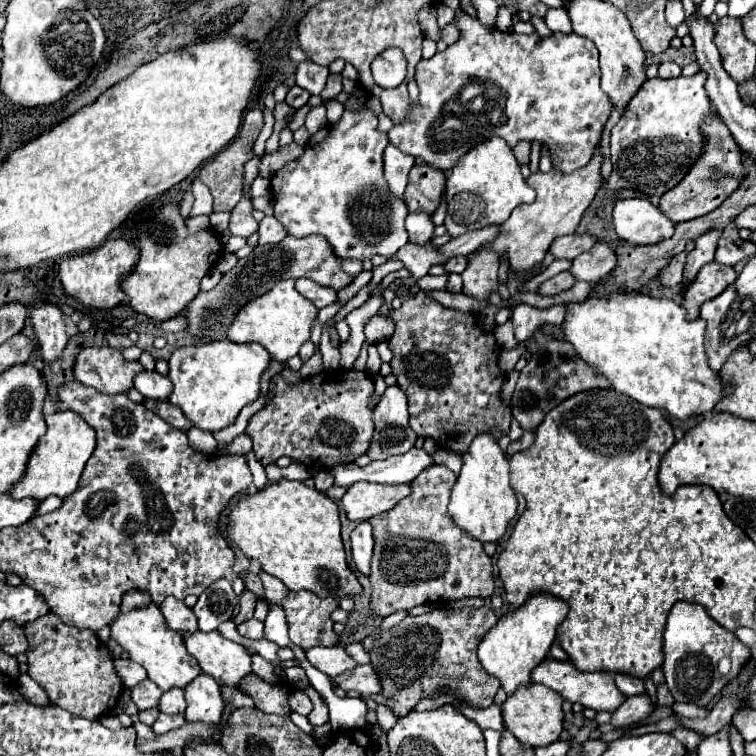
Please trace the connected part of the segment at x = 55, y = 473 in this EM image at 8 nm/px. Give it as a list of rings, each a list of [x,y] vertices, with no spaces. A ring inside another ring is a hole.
[[[58,411],[54,415],[48,415],[46,425],[48,429],[44,437],[38,441],[38,445],[34,447],[34,451],[26,461],[24,475],[12,485],[8,493],[14,499],[32,497],[36,503],[42,503],[50,495],[56,495],[60,499],[72,495],[78,487],[80,473],[96,447],[94,429],[90,429],[86,421],[72,411]]]

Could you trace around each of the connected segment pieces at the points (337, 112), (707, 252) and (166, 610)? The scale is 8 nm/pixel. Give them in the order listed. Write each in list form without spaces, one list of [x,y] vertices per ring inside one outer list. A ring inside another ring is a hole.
[[[331,100],[326,105],[326,115],[327,120],[330,124],[335,124],[340,120],[340,117],[344,111],[344,105],[337,102],[336,100]]]
[[[708,231],[706,235],[702,235],[696,241],[696,247],[688,253],[688,259],[684,265],[684,281],[682,281],[684,287],[688,283],[692,283],[692,279],[702,269],[702,265],[706,265],[714,259],[714,251],[716,251],[716,243],[718,243],[720,235],[722,235],[722,231]]]
[[[166,597],[160,605],[162,615],[166,619],[166,625],[178,633],[186,633],[186,631],[196,631],[196,615],[190,607],[186,607],[182,601],[174,599],[174,597]]]

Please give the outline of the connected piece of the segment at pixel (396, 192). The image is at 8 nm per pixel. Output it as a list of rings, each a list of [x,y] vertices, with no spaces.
[[[388,143],[384,149],[384,179],[394,197],[402,199],[404,187],[408,183],[408,171],[414,165],[414,157],[402,153],[398,147]]]

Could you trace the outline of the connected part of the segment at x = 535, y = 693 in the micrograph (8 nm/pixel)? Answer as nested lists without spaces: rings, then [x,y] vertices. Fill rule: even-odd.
[[[530,683],[530,685],[522,685],[518,687],[518,691],[514,695],[508,695],[508,699],[500,705],[506,729],[510,733],[514,733],[514,737],[522,743],[528,743],[532,747],[546,747],[554,741],[558,741],[560,733],[562,733],[562,697],[538,683]]]

